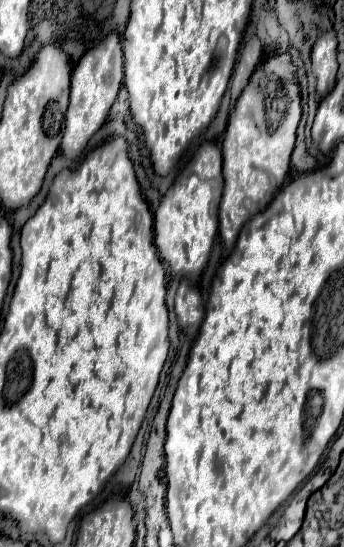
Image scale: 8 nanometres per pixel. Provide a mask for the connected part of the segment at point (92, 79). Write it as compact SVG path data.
M110 32L98 46L90 48L76 64L72 72L72 90L70 90L70 106L66 112L66 128L60 144L60 152L66 158L78 158L80 152L86 148L90 136L104 124L110 106L116 100L124 78L122 68L122 46L116 32Z

